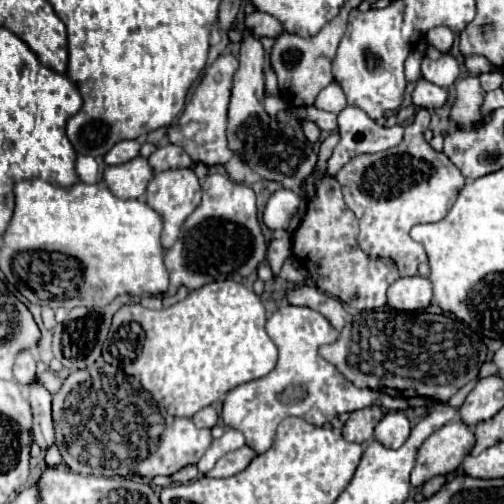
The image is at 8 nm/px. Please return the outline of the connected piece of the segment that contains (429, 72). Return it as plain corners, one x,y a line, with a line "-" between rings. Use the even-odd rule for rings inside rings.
442,53
438,61
430,61
424,57
422,77
434,85
450,87
460,77
460,61
452,53

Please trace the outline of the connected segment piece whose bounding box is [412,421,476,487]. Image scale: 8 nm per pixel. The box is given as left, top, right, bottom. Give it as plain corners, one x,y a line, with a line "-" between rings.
450,421
432,433
420,447
412,469
412,485
422,487
436,475
452,473
474,447
474,431
464,421

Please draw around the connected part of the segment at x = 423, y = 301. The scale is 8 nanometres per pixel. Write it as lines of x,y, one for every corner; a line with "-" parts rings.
400,277
388,289
388,305
398,311
426,309
432,301
432,283
426,277

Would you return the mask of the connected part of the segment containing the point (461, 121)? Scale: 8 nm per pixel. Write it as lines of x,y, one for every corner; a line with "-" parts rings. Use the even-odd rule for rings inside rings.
468,75
460,79
456,87
456,103
450,113
450,121
460,129
472,129
480,121
480,103
486,91
480,87
478,75

